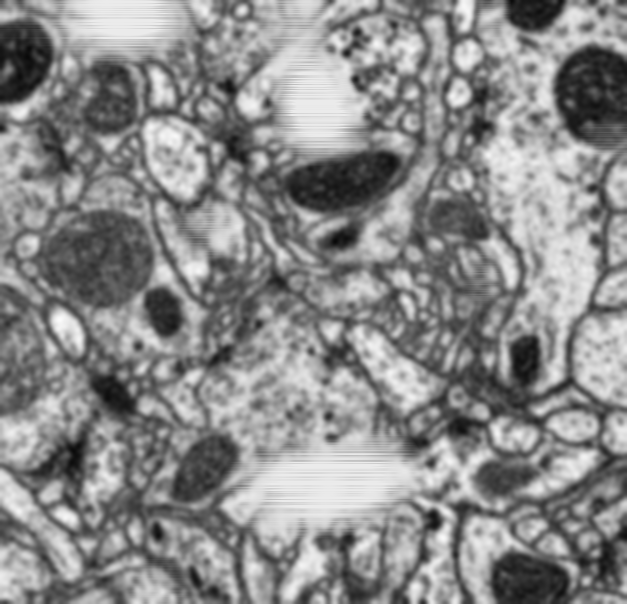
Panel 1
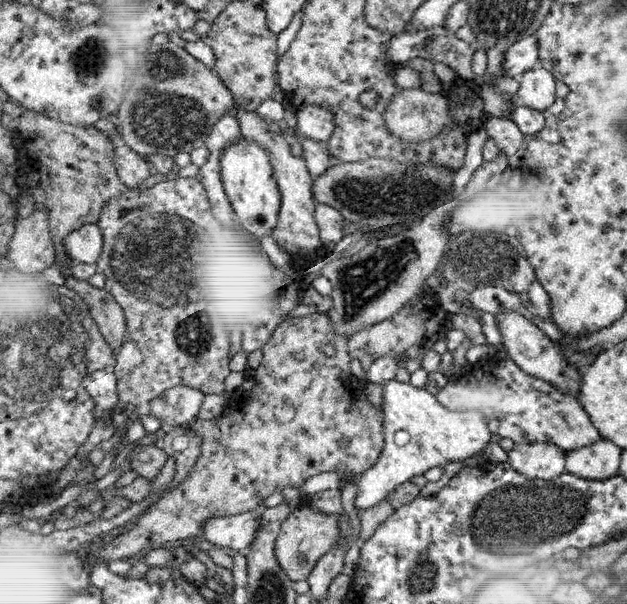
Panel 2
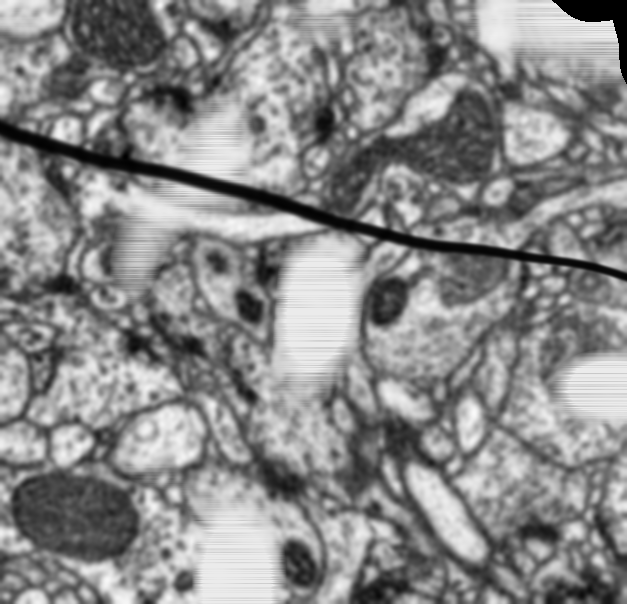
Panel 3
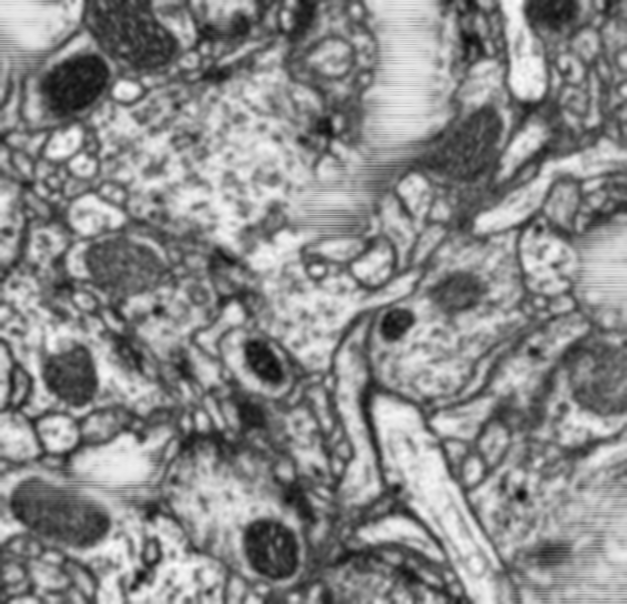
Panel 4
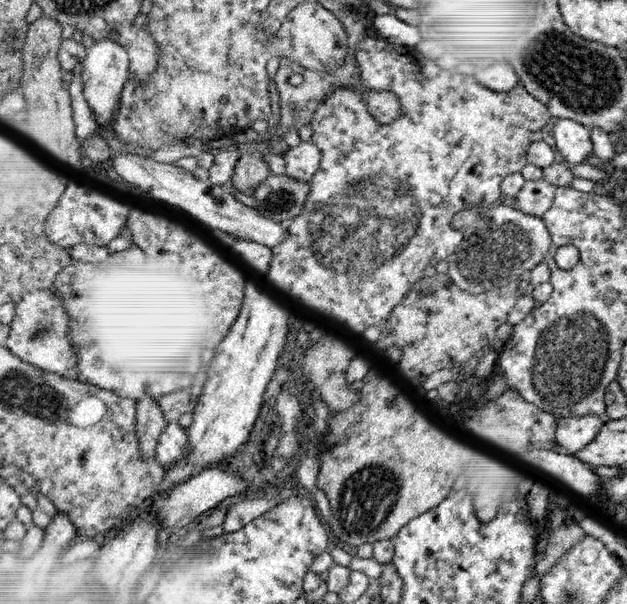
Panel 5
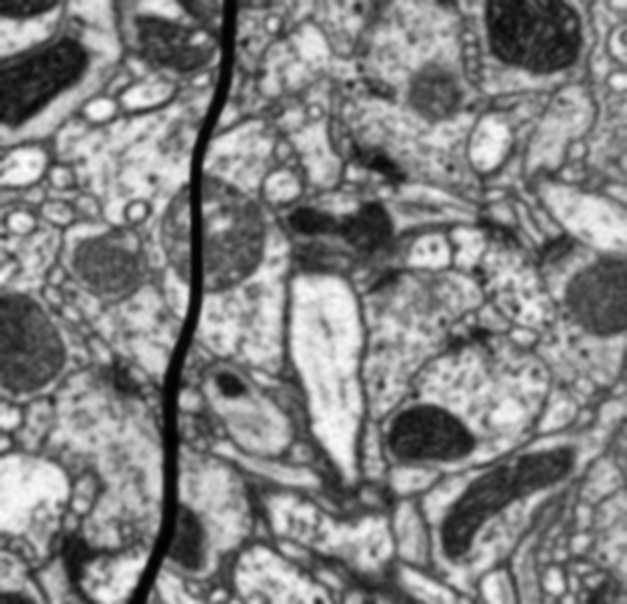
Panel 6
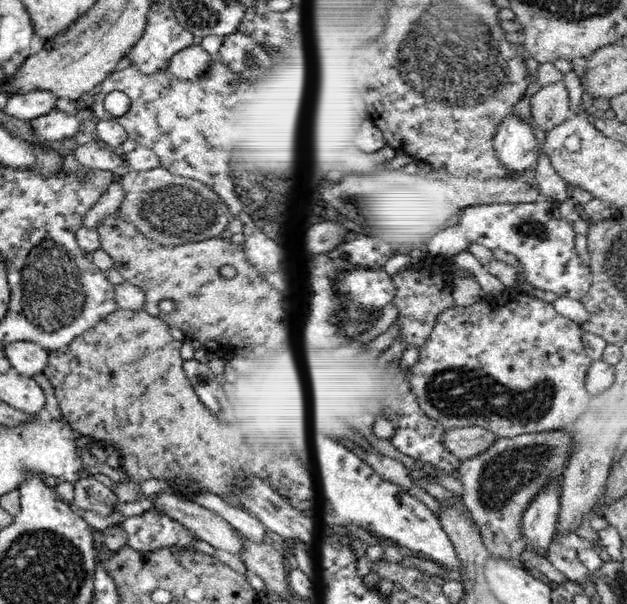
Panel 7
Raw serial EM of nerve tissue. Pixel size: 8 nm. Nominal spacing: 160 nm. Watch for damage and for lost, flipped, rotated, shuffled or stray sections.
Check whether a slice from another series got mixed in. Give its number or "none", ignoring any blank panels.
none

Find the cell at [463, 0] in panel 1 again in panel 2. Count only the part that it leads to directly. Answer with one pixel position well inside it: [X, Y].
[524, 55]

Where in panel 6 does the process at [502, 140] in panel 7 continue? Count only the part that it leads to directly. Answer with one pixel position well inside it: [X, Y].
[491, 140]

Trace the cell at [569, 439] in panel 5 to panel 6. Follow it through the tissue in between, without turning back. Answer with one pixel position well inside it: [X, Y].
[2, 414]

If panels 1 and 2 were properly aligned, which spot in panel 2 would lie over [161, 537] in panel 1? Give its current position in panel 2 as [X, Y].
[176, 559]

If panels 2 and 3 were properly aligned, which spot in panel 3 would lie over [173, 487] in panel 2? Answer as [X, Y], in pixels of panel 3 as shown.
[403, 489]

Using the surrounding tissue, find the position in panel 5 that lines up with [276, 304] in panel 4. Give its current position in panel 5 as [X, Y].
[339, 302]

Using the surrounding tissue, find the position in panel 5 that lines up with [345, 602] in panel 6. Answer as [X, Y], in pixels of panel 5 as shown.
[208, 542]

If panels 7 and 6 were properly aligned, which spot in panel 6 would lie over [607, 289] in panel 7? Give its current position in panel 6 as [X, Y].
[568, 322]

